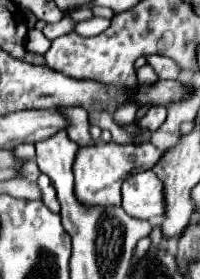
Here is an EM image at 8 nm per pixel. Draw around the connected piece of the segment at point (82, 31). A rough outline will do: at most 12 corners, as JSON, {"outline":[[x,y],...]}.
{"outline":[[93,17],[77,23],[83,37],[99,35],[109,27],[109,19]]}

